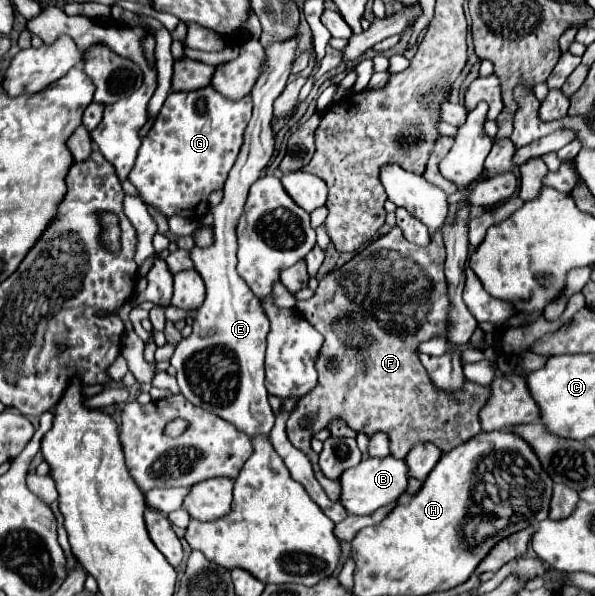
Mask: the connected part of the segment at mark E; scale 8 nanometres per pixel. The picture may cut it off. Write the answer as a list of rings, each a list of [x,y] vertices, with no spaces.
[[[296,38],[278,42],[266,50],[268,64],[262,70],[256,86],[252,88],[254,116],[244,132],[244,144],[238,160],[224,182],[224,198],[212,208],[214,214],[214,244],[210,248],[192,248],[190,256],[196,272],[206,284],[206,300],[194,314],[192,334],[182,338],[170,364],[176,368],[178,386],[184,398],[192,404],[218,414],[232,422],[238,430],[252,434],[268,434],[274,426],[274,414],[268,404],[264,386],[264,350],[270,332],[268,316],[262,302],[252,294],[248,284],[236,272],[236,218],[240,218],[250,186],[260,178],[262,170],[270,164],[274,154],[274,132],[270,128],[272,104],[284,90],[290,68],[294,62]]]

